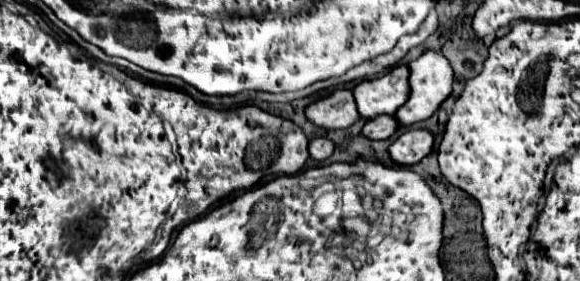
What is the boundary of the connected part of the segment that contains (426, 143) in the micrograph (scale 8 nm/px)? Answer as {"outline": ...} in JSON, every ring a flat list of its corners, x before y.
{"outline":[[405,131,389,147,389,157,401,167,411,167,431,153,433,135,429,131]]}

